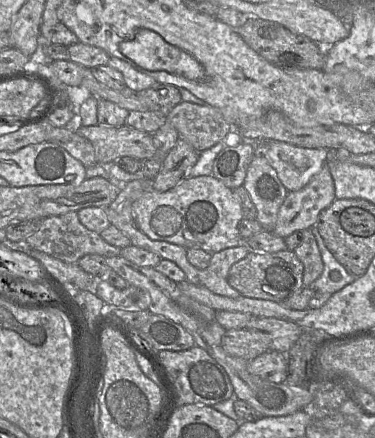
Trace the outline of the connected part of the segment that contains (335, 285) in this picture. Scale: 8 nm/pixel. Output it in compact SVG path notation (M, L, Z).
M316 226L311 228L319 250L321 252L324 269L322 274L316 279L310 288L315 291L333 294L341 290L346 285L352 283L357 277L350 274L346 268L333 256L326 247Z

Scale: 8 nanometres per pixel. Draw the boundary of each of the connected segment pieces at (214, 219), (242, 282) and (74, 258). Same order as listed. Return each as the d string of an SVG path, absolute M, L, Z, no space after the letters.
M212 175L188 177L165 192L146 192L132 204L137 228L151 240L164 241L186 249L198 248L210 254L242 243L239 224L243 219L240 199L233 189Z
M285 249L275 253L250 251L243 259L232 265L228 282L242 296L282 303L303 285L304 265L294 251Z
M76 211L44 218L40 228L26 239L26 243L38 251L69 264L77 264L79 259L87 254L111 257L120 256L122 251L122 248L107 243L100 234L87 229L80 222Z

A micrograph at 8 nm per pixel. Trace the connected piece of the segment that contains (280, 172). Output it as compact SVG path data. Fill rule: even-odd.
M281 141L257 142L258 153L267 158L288 191L306 186L332 157L325 148L302 148Z

